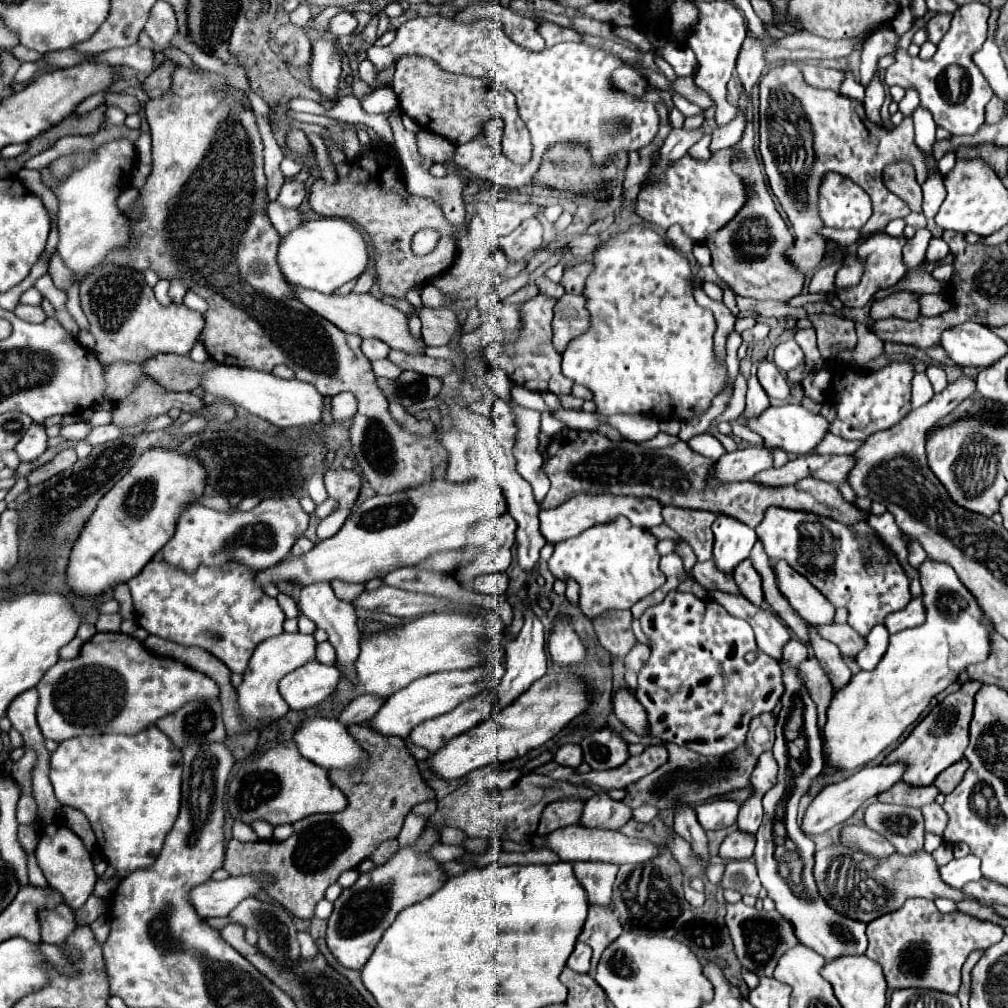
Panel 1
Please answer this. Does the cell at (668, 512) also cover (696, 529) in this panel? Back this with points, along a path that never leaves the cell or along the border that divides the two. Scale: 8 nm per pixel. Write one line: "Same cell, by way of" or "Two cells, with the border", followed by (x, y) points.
Same cell, by way of (678, 514)

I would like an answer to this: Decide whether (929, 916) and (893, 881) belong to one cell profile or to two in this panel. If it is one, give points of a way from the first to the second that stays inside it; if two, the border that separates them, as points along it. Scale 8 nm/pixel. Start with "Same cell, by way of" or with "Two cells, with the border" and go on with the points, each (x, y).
Two cells, with the border (867, 924), (886, 913), (902, 908), (908, 899), (924, 898), (934, 901)

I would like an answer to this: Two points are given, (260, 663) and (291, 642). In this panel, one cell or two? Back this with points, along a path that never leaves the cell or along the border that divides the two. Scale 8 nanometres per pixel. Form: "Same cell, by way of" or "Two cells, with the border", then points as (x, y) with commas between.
Same cell, by way of (259, 658)

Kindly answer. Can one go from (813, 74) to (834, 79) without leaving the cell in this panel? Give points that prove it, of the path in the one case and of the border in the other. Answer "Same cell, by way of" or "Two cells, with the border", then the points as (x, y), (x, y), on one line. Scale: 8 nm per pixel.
Same cell, by way of (816, 80)

